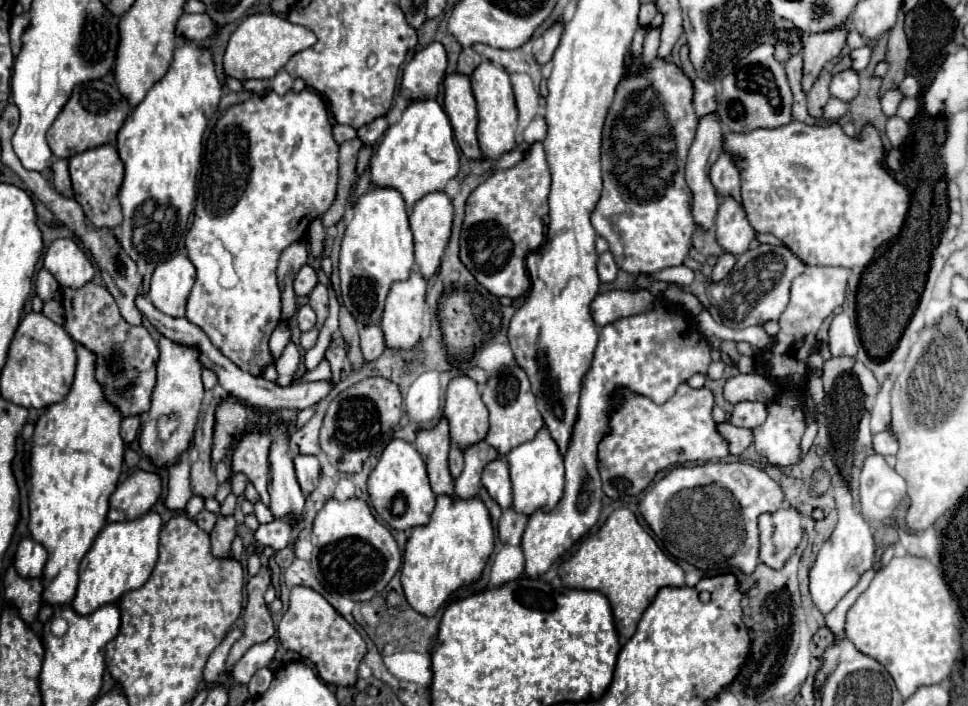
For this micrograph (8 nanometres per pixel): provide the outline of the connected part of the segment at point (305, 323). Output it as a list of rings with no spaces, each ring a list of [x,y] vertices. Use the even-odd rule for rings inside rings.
[[[310,305],[300,307],[298,313],[296,313],[296,319],[298,319],[298,327],[300,327],[300,331],[310,331],[310,329],[316,325],[316,313],[312,311]]]

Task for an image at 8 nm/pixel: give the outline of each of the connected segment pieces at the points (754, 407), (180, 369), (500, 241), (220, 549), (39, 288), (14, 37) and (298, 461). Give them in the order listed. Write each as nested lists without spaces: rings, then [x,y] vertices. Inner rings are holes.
[[[742,401],[734,405],[734,411],[728,419],[728,423],[732,423],[734,427],[758,427],[760,423],[764,423],[768,411],[766,405],[760,401]]]
[[[160,337],[160,361],[158,361],[158,383],[154,387],[152,405],[148,411],[148,423],[142,427],[140,433],[140,447],[146,455],[152,457],[156,465],[172,465],[178,461],[180,453],[184,453],[194,437],[194,429],[198,423],[202,399],[204,399],[204,385],[202,385],[202,363],[200,363],[200,351],[196,347],[188,347],[176,341],[170,341],[168,337]],[[162,415],[178,415],[178,427],[170,433],[166,441],[158,441],[156,423]]]
[[[534,143],[518,165],[492,173],[470,193],[460,231],[460,261],[488,293],[510,299],[528,293],[530,277],[526,257],[544,239],[542,219],[548,215],[548,191],[550,171],[546,153],[542,143]]]
[[[218,515],[216,525],[214,525],[214,529],[210,531],[212,553],[214,553],[216,557],[228,557],[234,535],[236,535],[234,515]]]
[[[40,269],[38,275],[36,275],[36,295],[42,301],[60,299],[60,295],[62,295],[62,289],[60,289],[58,281],[46,269]]]
[[[16,15],[10,19],[10,47],[12,47],[12,55],[16,57],[20,53],[20,35],[22,31],[28,27],[28,17],[26,15]]]
[[[298,455],[294,457],[294,467],[296,467],[296,477],[302,493],[310,495],[318,487],[318,479],[320,479],[318,459],[314,455]]]

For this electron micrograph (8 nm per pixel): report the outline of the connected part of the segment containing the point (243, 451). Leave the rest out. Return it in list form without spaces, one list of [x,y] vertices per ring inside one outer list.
[[[260,431],[242,433],[240,443],[234,453],[232,461],[232,473],[246,473],[250,483],[254,483],[256,491],[260,493],[264,505],[270,503],[268,499],[268,449],[270,449],[270,437]]]

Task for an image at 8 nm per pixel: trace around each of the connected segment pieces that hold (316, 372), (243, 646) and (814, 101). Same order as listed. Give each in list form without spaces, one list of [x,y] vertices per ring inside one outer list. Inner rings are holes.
[[[326,359],[320,361],[320,365],[312,371],[306,371],[306,375],[300,379],[300,381],[326,381],[330,379],[332,373],[330,373],[330,363]]]
[[[262,565],[260,571],[254,577],[250,577],[248,583],[246,583],[248,601],[246,601],[246,609],[244,609],[244,635],[230,649],[230,655],[228,655],[228,661],[226,661],[226,671],[230,671],[232,665],[252,645],[266,643],[276,633],[270,611],[264,603],[264,593],[266,593],[268,585],[270,585],[270,569]]]
[[[822,69],[816,83],[812,85],[812,89],[808,91],[808,113],[812,117],[822,117],[822,107],[828,103],[830,93],[828,93],[828,85],[830,85],[830,71]]]

